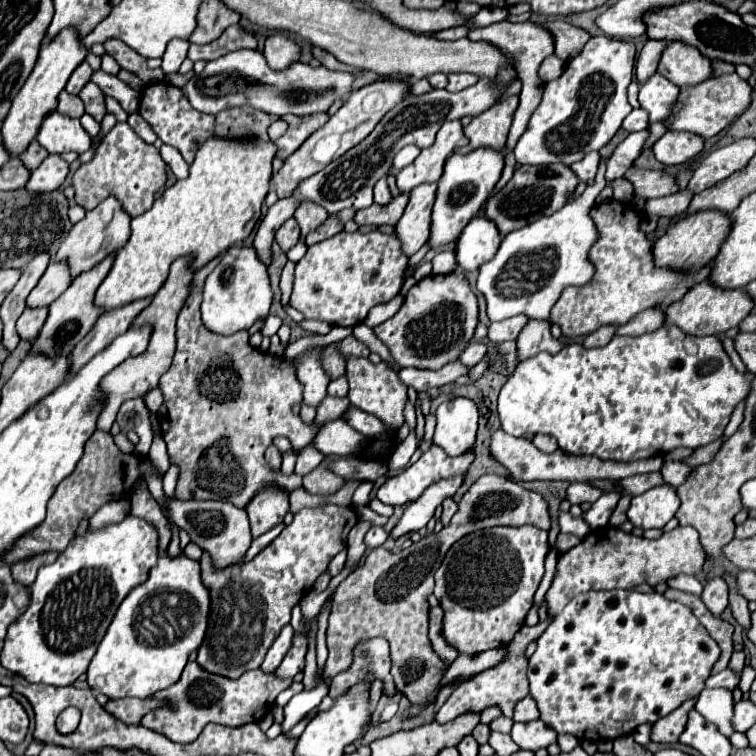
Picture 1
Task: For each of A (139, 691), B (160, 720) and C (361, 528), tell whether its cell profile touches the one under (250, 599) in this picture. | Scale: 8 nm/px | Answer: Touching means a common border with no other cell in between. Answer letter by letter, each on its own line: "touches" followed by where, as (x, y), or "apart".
A: touches (210, 604)
B: touches (224, 675)
C: touches (348, 533)

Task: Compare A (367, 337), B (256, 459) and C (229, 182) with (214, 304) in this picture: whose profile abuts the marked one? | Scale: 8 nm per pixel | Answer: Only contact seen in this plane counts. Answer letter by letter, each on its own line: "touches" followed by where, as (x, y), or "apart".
A: apart
B: touches (200, 305)
C: touches (229, 247)

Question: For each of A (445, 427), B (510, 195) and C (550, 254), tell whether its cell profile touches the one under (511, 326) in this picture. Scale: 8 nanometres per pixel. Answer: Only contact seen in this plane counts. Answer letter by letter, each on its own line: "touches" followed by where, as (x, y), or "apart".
A: apart
B: apart
C: touches (511, 316)

